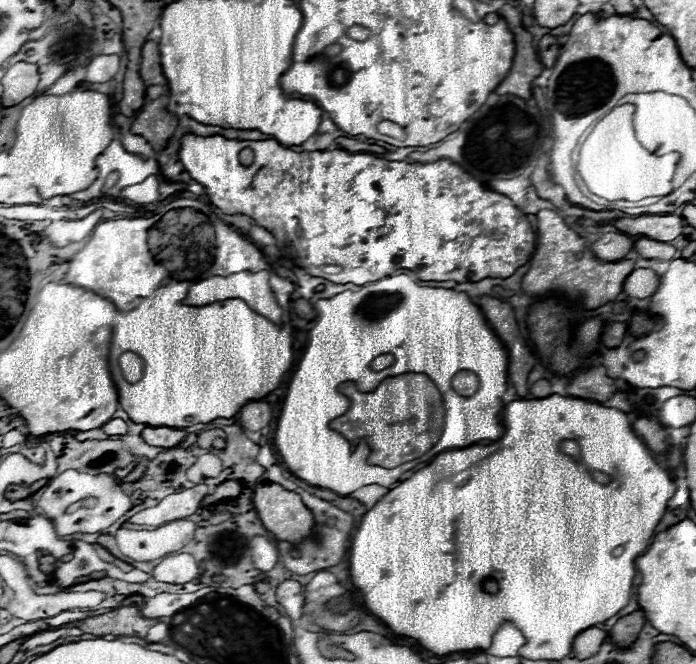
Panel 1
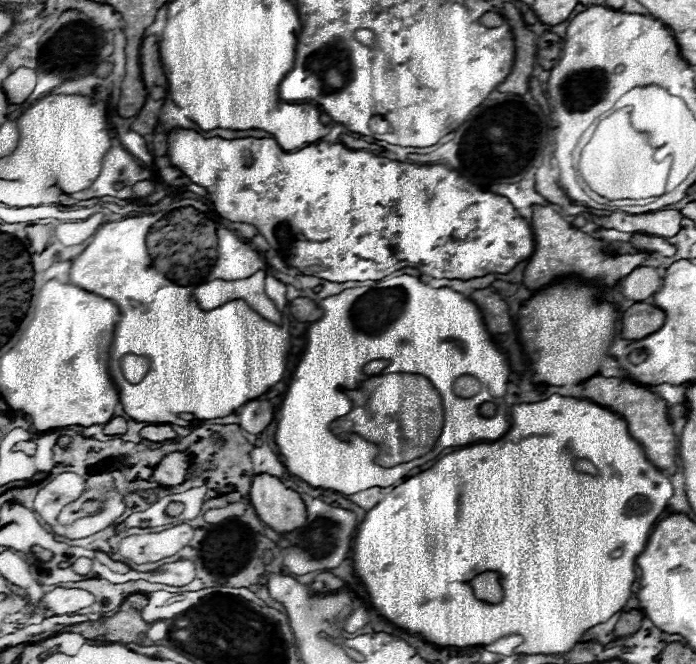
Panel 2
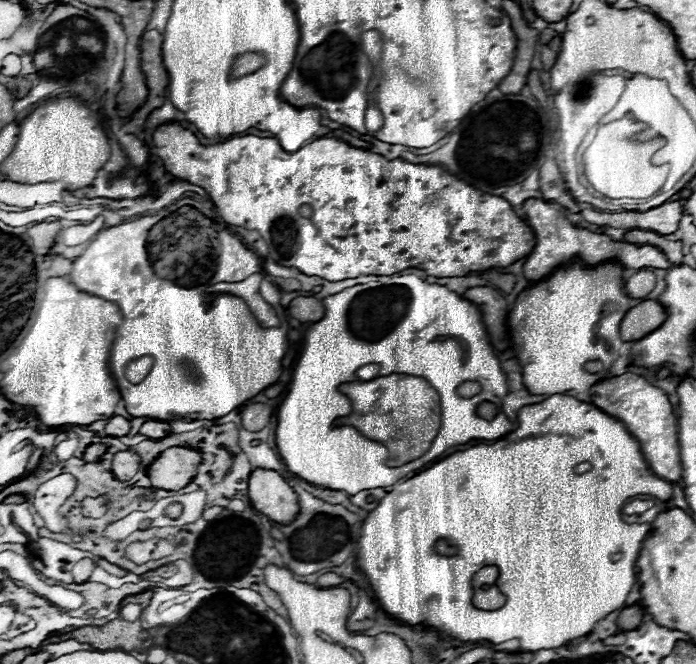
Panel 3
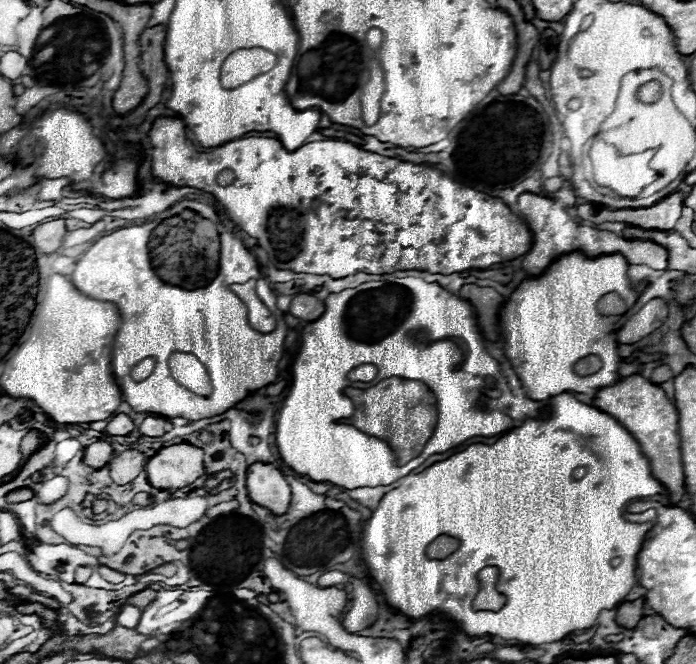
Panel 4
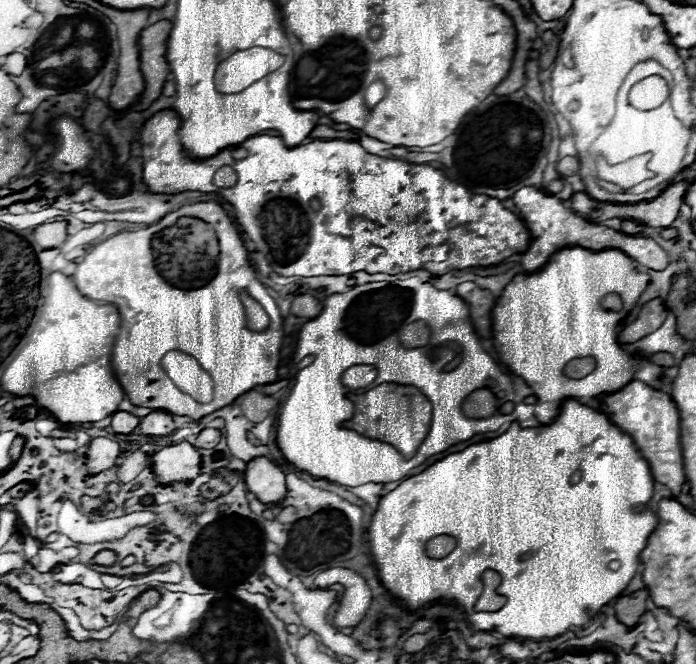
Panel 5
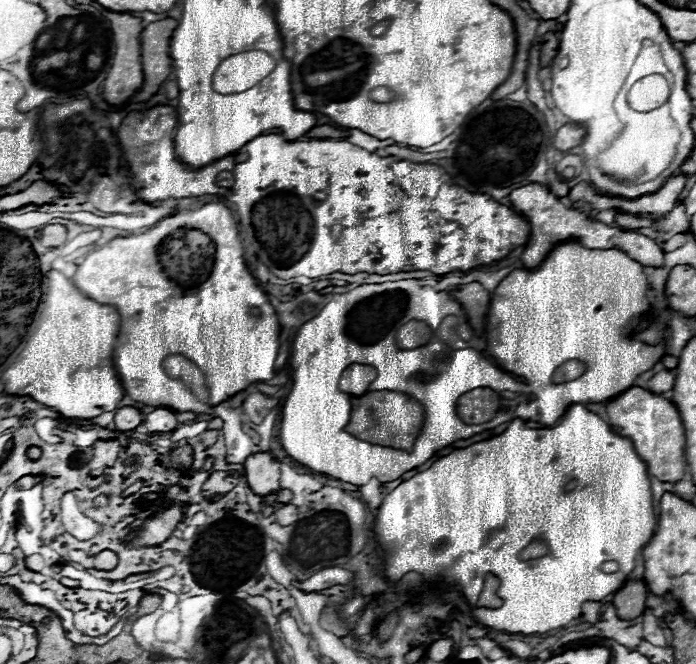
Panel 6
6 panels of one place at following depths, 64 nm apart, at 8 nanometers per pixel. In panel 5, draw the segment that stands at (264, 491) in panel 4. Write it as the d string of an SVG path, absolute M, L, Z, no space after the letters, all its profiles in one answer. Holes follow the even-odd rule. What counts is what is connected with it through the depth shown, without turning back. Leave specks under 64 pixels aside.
M254 458L246 464L244 474L248 490L262 504L282 504L286 500L286 480L284 472L272 464L268 458Z

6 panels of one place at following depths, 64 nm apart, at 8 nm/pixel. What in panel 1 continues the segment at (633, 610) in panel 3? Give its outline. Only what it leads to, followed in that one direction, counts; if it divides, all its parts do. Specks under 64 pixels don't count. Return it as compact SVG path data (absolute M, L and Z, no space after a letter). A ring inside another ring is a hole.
M638 610L638 612L632 612L632 614L628 614L628 616L624 616L624 618L620 618L614 626L612 626L612 632L610 632L610 640L618 646L618 648L622 648L622 640L636 640L638 638L638 632L642 630L642 626L644 626L644 622L646 622L646 618L644 618L644 614Z

